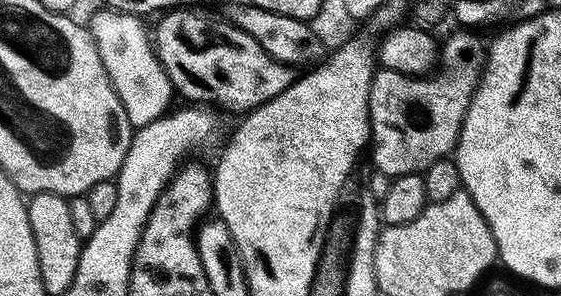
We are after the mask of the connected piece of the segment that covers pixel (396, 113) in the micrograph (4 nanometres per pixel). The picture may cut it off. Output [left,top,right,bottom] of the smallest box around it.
[370,29,487,177]

